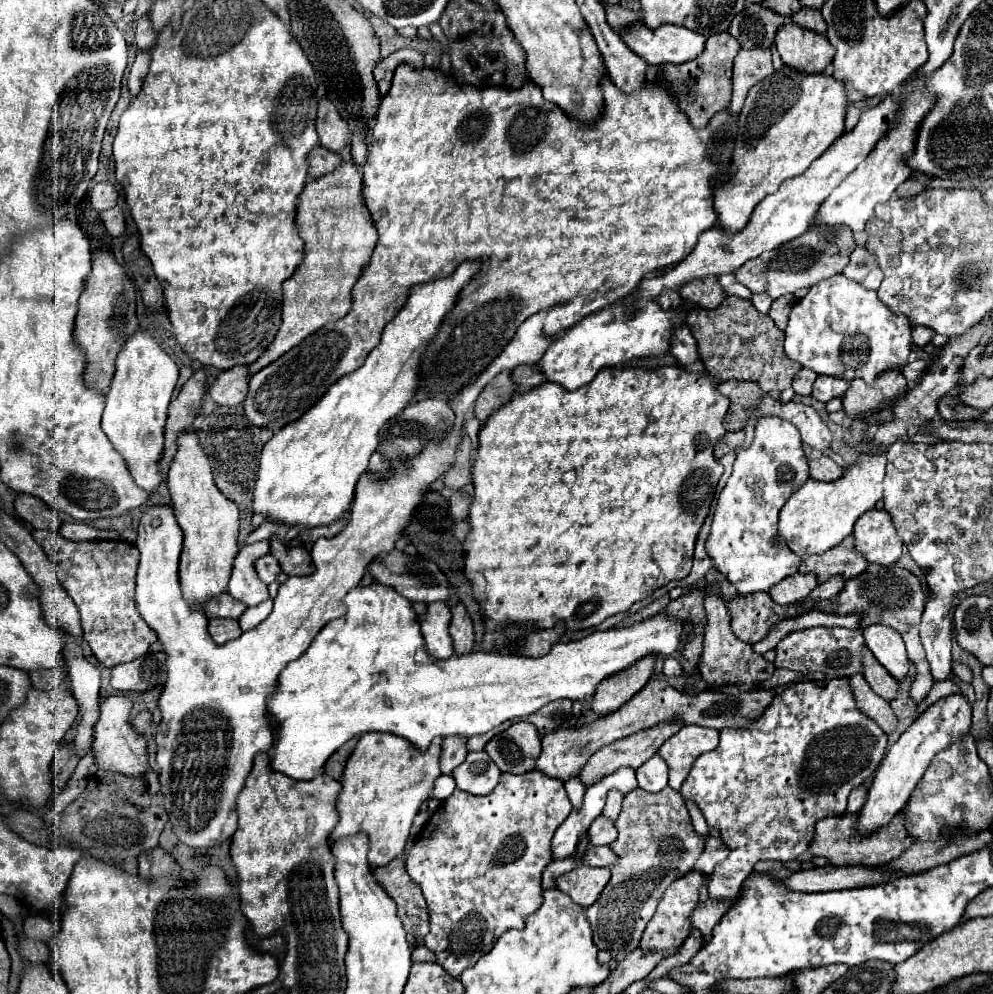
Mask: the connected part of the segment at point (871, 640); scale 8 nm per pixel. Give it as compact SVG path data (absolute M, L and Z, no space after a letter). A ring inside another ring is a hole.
M870 625L868 629L864 629L864 639L868 649L888 669L888 673L894 679L904 681L910 669L910 659L906 655L902 637L886 625Z

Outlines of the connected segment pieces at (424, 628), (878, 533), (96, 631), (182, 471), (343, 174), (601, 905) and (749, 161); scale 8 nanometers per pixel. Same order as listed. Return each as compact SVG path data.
M442 601L432 603L432 605L428 605L426 615L418 617L418 621L420 621L420 631L422 631L422 635L424 635L428 653L430 653L432 657L436 657L436 659L450 659L450 657L454 655L452 637L450 637L450 633L448 633L448 627L450 627L450 607L448 607L446 603L442 603Z
M870 509L860 515L854 525L854 541L868 563L892 565L902 555L902 541L886 511Z
M38 529L32 531L32 535L54 565L60 585L78 607L84 639L88 641L94 657L104 667L112 669L114 665L128 663L146 655L158 637L136 609L134 591L140 556L136 545L122 539L68 541L60 533Z
M184 433L178 439L178 451L168 471L168 489L172 507L178 513L178 525L184 531L180 555L180 589L188 605L206 609L206 603L228 591L228 581L238 555L238 507L226 499L214 485L208 457L198 447L196 433Z
M350 159L340 169L320 179L308 181L298 197L298 225L304 241L304 259L290 279L284 281L282 301L282 325L276 341L268 347L268 353L260 361L252 363L250 375L276 361L280 355L296 347L312 331L318 331L330 321L344 317L350 309L350 289L360 277L362 267L370 261L376 245L376 227L360 197L362 173Z
M640 787L630 791L616 819L616 829L618 839L610 845L616 853L616 861L610 865L612 877L598 901L586 909L586 917L592 925L596 947L608 951L614 961L622 961L638 947L668 885L694 869L706 839L694 831L684 797L672 787L664 787L660 793L648 793Z
M782 67L780 71L774 71L770 77L756 83L750 89L746 103L740 111L738 137L736 137L736 147L732 157L734 163L730 165L728 173L716 181L714 209L718 213L718 225L728 233L740 231L748 223L752 209L766 195L774 193L784 179L804 173L812 161L824 155L828 147L844 133L846 107L848 107L846 83L836 81L832 75L826 73L804 73L792 67Z

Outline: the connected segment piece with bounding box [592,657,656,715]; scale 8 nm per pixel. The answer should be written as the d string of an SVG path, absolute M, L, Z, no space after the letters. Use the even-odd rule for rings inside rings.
M642 657L632 665L632 669L624 669L624 673L614 673L600 683L600 689L594 693L592 711L596 715L608 715L620 709L632 695L636 695L652 677L656 657Z

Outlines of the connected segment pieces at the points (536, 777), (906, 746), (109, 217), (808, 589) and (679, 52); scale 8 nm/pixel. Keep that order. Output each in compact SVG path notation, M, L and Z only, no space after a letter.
M534 769L522 775L502 773L496 789L484 797L456 789L426 821L406 857L406 871L412 881L422 887L428 903L430 933L424 937L424 945L436 953L438 963L448 975L460 977L466 967L474 965L484 953L488 953L488 949L492 949L506 929L522 929L524 917L540 909L540 875L552 861L548 845L570 811L572 805L564 791L564 783Z
M952 693L942 699L938 699L934 705L930 705L924 713L918 715L918 719L900 735L900 739L890 747L884 761L880 763L874 783L870 785L868 799L864 807L860 809L860 827L862 831L874 831L880 825L886 825L910 799L912 789L922 779L924 771L932 763L934 755L940 753L940 749L946 749L954 741L960 741L970 731L970 719L972 719L972 705L962 693Z
M118 205L112 207L112 209L102 211L100 217L102 217L104 227L108 229L108 233L110 233L112 237L124 235L124 231L126 231L126 221L124 221L124 213L122 213L122 209L120 209Z
M794 573L790 577L786 577L784 581L780 581L776 587L772 587L768 593L770 597L780 603L780 605L792 605L792 603L800 603L802 599L806 599L818 585L818 577L814 573Z
M634 23L624 27L620 33L620 39L626 43L626 47L630 47L636 55L640 55L650 65L686 63L704 51L704 41L706 41L702 35L678 25L660 25L658 29L650 29L644 23Z

